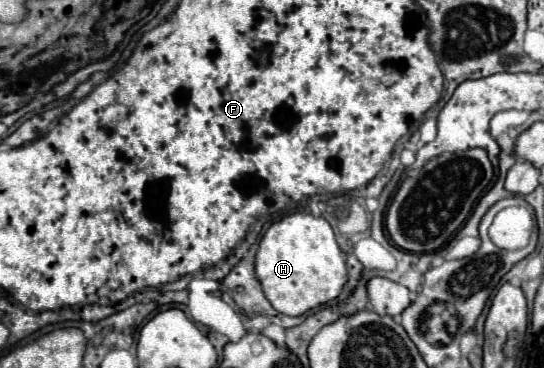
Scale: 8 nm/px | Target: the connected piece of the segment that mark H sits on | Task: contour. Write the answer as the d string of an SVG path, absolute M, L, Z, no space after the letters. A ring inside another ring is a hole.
M303 211L303 213L287 215L285 219L273 223L265 231L257 257L255 257L255 275L261 281L263 293L271 301L271 305L279 313L295 317L295 315L303 315L311 309L317 309L325 303L331 303L341 295L341 291L347 283L347 263L345 263L343 251L337 245L331 225L323 217L313 217L311 213Z

